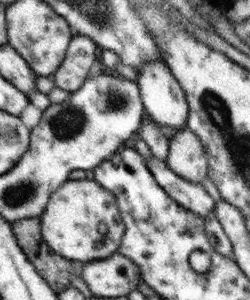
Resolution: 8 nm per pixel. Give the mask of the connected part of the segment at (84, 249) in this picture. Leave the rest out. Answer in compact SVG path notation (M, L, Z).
M87 178L67 180L54 192L39 218L43 239L57 255L85 264L117 253L125 226L115 195Z

